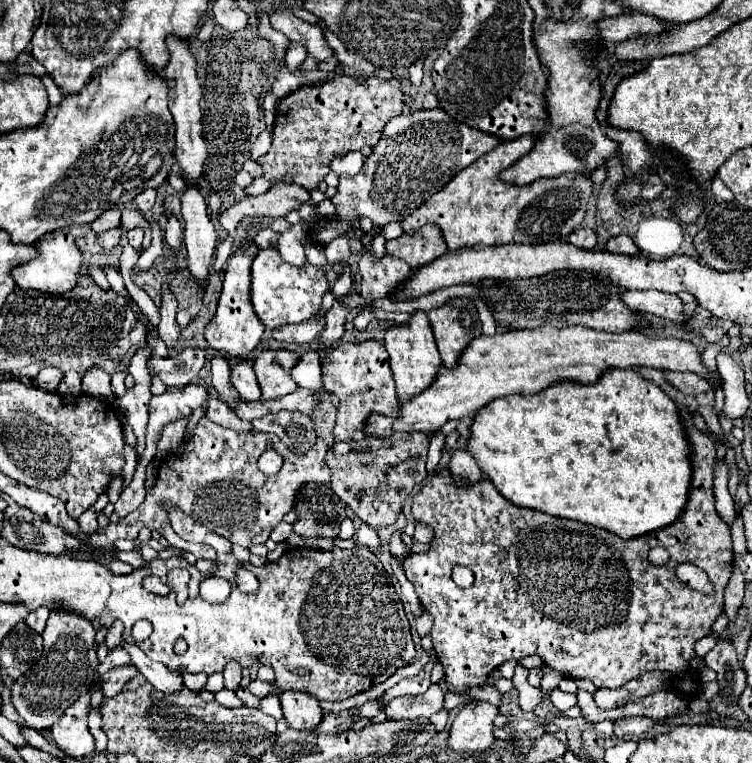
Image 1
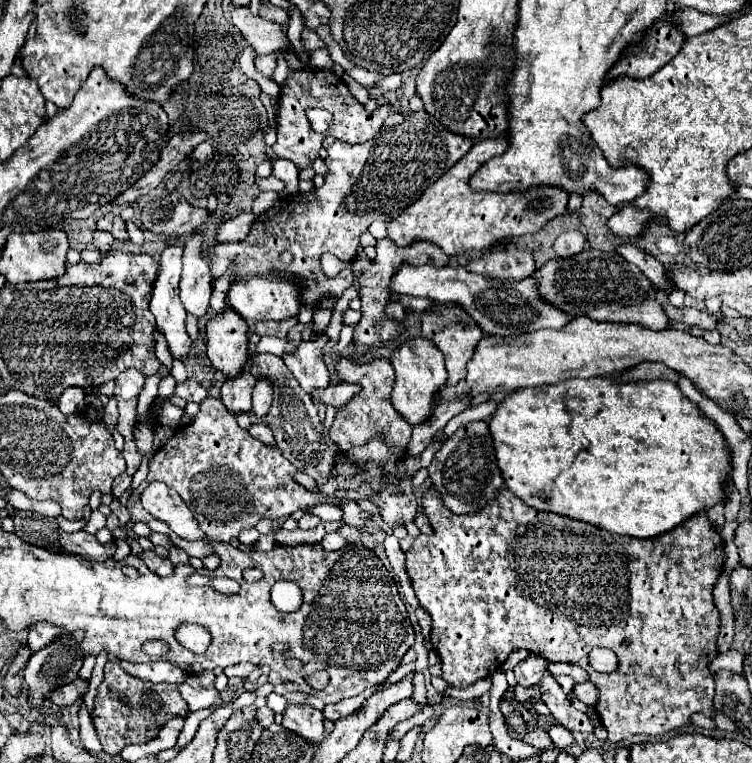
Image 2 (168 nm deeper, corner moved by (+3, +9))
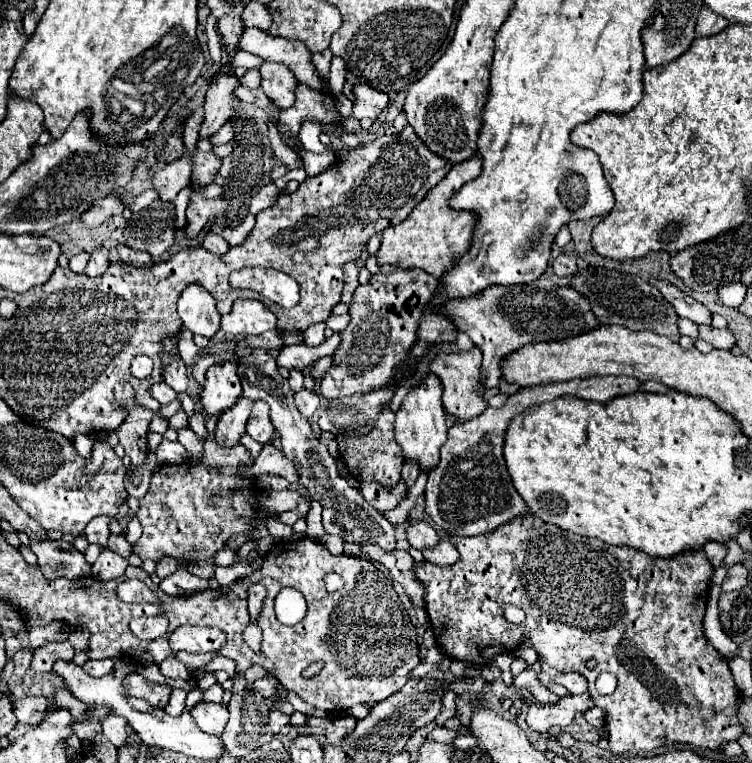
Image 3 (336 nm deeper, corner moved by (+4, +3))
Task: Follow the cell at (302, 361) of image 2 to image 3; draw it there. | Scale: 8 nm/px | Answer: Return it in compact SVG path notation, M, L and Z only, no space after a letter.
M301 388L297 394L295 394L295 404L297 408L301 408L303 416L313 416L315 410L319 408L319 394L315 390L307 390L307 388Z

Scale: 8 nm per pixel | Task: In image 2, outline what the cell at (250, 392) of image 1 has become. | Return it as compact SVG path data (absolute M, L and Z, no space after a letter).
M244 372L238 378L224 382L220 400L226 406L226 410L232 414L250 412L254 384L256 384L256 378L250 378L250 372Z

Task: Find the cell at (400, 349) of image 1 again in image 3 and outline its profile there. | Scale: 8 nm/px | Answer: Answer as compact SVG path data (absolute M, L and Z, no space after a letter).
M427 374L401 402L401 408L395 414L395 440L403 448L407 460L419 462L421 470L433 470L439 462L439 448L447 440L445 424L445 406L441 404L441 380L433 374Z

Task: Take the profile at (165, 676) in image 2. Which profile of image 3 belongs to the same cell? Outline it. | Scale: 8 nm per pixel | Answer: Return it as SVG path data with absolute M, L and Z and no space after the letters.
M177 658L165 660L165 662L159 666L159 670L161 670L163 676L167 676L167 678L171 678L171 680L187 680L187 678L189 678L189 672L187 672L185 664L179 662Z

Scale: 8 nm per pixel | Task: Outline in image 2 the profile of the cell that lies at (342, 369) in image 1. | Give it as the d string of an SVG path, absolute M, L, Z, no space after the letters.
M340 358L336 364L336 372L352 384L360 384L362 392L352 398L352 402L346 404L344 410L340 410L334 418L334 424L330 428L330 438L340 446L340 450L352 450L356 446L364 446L370 442L370 438L384 438L384 442L398 450L404 450L410 442L412 426L398 416L396 410L390 406L390 392L394 386L394 368L388 360L374 360L368 364L356 364L350 358Z

